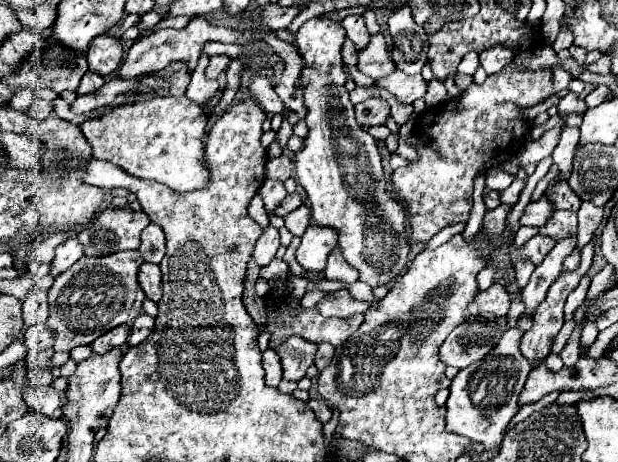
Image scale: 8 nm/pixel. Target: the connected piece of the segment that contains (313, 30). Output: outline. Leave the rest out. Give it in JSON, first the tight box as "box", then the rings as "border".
{"box":[295,19,409,287],"border":[[[311,19],[303,23],[301,29],[297,31],[295,47],[305,63],[305,67],[299,73],[299,85],[307,107],[305,123],[309,133],[303,139],[303,149],[295,153],[295,175],[297,175],[297,183],[307,193],[313,221],[317,225],[333,227],[339,231],[339,247],[345,259],[359,271],[361,281],[375,287],[375,285],[387,285],[389,281],[399,277],[403,269],[407,269],[409,241],[403,233],[405,231],[403,207],[393,197],[393,193],[389,191],[389,183],[383,177],[377,141],[373,135],[363,131],[363,127],[357,123],[353,113],[353,103],[345,89],[347,73],[345,73],[345,63],[341,59],[343,39],[345,39],[345,31],[341,23],[331,19]]]}

